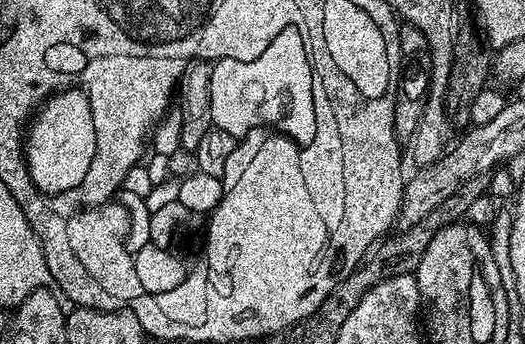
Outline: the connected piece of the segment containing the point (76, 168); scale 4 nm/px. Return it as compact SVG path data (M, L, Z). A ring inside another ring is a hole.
M64 92L49 104L42 120L35 125L30 142L30 162L34 168L34 179L42 188L50 188L54 195L63 194L76 184L89 167L93 155L94 133L87 100L77 92Z

